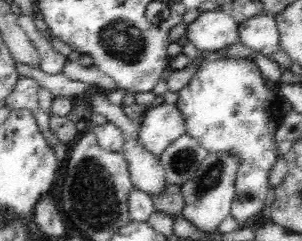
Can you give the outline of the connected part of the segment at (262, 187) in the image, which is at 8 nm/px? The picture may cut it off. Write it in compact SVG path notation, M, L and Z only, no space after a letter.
M216 59L216 61L202 61L194 78L183 89L177 92L178 110L185 120L185 129L188 135L200 142L204 149L210 152L232 152L238 156L240 167L236 171L235 197L229 211L239 224L248 221L263 209L269 185L269 173L281 157L274 148L274 135L283 118L282 103L274 92L268 90L266 79L254 61L250 59Z

